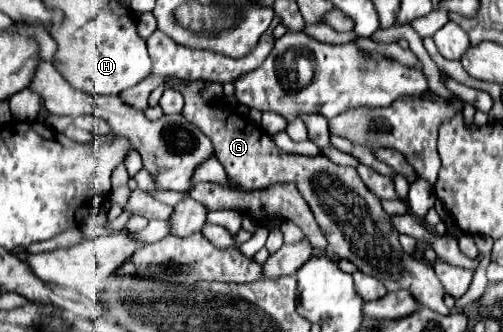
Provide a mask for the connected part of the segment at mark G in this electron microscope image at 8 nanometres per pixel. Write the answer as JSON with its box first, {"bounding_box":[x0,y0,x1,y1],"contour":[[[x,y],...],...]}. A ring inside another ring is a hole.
{"bounding_box":[175,80,449,314],"contour":[[[203,80],[187,82],[175,88],[185,98],[183,116],[213,140],[217,160],[225,166],[225,172],[229,172],[233,180],[241,180],[241,188],[265,190],[273,184],[293,182],[323,230],[331,254],[353,262],[361,272],[383,282],[389,292],[397,292],[399,288],[409,290],[423,306],[441,314],[449,314],[449,308],[443,304],[443,288],[433,266],[403,252],[399,244],[399,232],[391,224],[391,216],[383,210],[381,200],[359,180],[355,168],[339,166],[321,154],[303,156],[283,152],[263,128],[259,128],[251,118],[239,114],[237,108],[229,106],[223,96],[205,100],[201,96],[203,88]]]}

